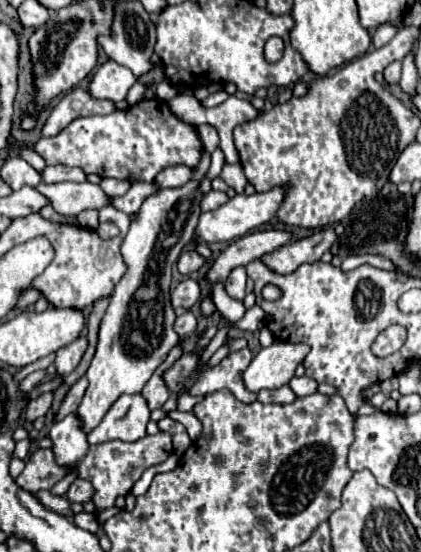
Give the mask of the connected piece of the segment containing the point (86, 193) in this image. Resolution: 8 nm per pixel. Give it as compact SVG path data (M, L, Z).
M39 183L37 191L49 197L51 207L65 217L77 217L85 209L101 209L111 205L111 197L93 183Z

